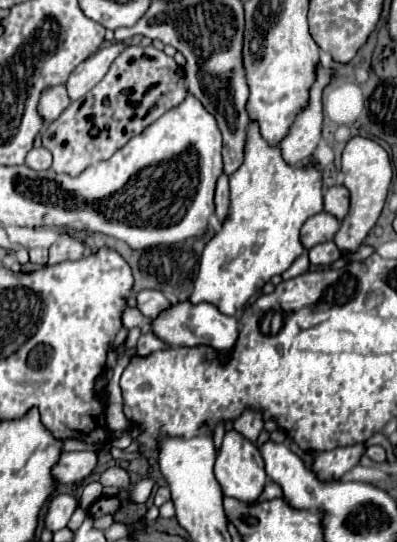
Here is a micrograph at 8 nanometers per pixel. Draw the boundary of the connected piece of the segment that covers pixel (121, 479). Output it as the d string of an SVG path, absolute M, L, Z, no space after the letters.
M107 468L103 474L101 474L101 480L99 480L103 486L115 486L119 490L127 490L129 488L129 474L123 470L123 468Z

